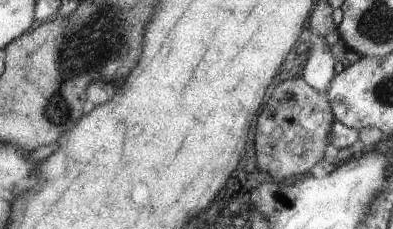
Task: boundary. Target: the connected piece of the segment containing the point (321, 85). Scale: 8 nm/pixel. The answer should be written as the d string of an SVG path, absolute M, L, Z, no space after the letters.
M311 36L311 40L314 41L315 44L312 49L307 50L307 55L305 55L307 59L305 59L305 65L300 73L300 76L302 77L302 80L314 90L327 89L329 82L335 73L333 65L336 63L336 60L329 52L330 47L325 45L324 37Z

